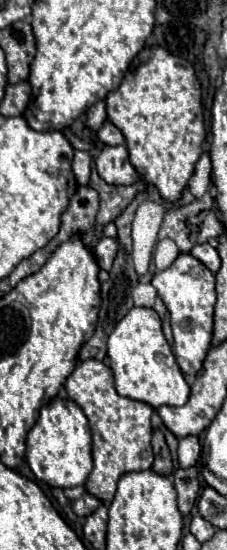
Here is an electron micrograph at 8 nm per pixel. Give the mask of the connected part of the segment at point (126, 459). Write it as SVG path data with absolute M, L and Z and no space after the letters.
M86 359L76 365L72 375L64 383L68 399L72 399L88 417L92 433L92 459L94 469L88 475L86 491L98 497L102 503L110 503L116 493L118 479L128 471L144 471L152 467L150 447L150 413L152 407L142 401L120 397L114 389L114 377L108 365L98 359Z

